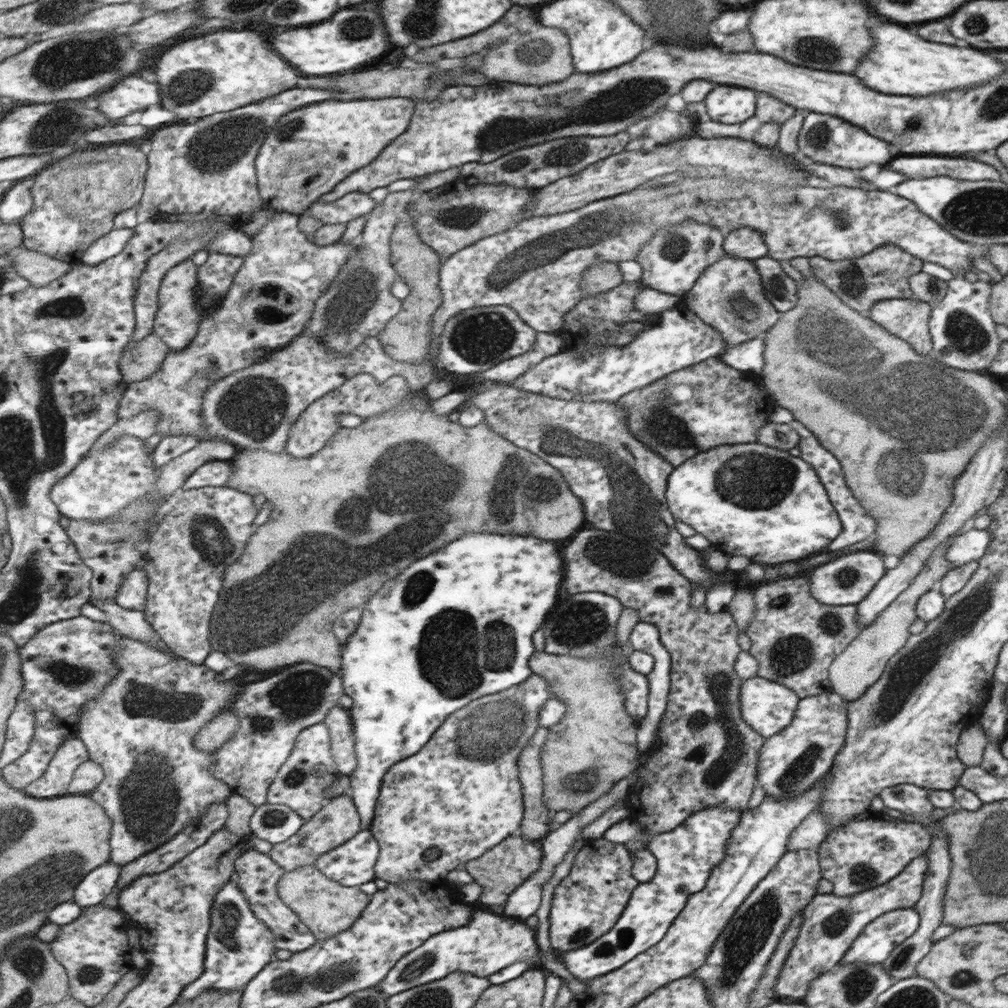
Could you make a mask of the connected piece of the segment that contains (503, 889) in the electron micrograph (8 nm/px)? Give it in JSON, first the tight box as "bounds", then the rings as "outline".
{"bounds":[463,835,542,910],"outline":[[[516,835],[508,837],[495,848],[467,862],[463,867],[472,875],[473,880],[482,886],[479,902],[486,904],[491,910],[493,906],[505,905],[511,893],[541,868],[542,860],[542,850],[538,846],[534,846],[530,839]]]}

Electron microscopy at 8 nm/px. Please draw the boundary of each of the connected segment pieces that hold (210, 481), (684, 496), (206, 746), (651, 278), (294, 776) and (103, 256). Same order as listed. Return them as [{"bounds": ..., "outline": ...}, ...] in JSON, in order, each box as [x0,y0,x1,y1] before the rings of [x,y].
[{"bounds":[183,460,234,490],"outline":[[[214,460],[198,469],[197,472],[188,479],[188,483],[184,485],[183,490],[228,486],[232,475],[234,475],[232,460]]]},{"bounds":[666,441,840,564],"outline":[[[759,441],[736,444],[736,446],[718,446],[714,450],[708,450],[704,454],[698,454],[698,456],[690,458],[683,465],[675,467],[674,472],[670,477],[670,485],[668,486],[668,492],[666,493],[668,499],[668,506],[671,507],[672,515],[680,522],[688,524],[688,526],[694,526],[694,530],[702,536],[706,536],[710,540],[712,546],[720,551],[731,556],[748,556],[756,563],[762,562],[762,564],[780,564],[780,562],[804,562],[804,558],[808,554],[814,554],[814,552],[820,552],[820,550],[826,550],[824,546],[828,546],[838,534],[840,534],[840,520],[838,520],[838,514],[836,510],[832,508],[830,504],[828,493],[822,485],[820,478],[816,475],[816,470],[812,469],[810,464],[802,458],[796,458],[796,456],[790,456],[788,451],[780,450],[775,447],[765,446],[764,443]]]},{"bounds":[195,711,241,752],"outline":[[[233,711],[224,712],[208,722],[195,738],[196,746],[206,752],[215,752],[240,730],[241,718]]]},{"bounds":[636,219,726,296],"outline":[[[688,219],[677,225],[662,226],[642,245],[636,260],[642,265],[641,282],[646,287],[666,294],[684,296],[699,276],[720,257],[726,255],[723,244],[726,234],[720,227],[705,225]]]},{"bounds":[269,722,342,820],"outline":[[[327,722],[310,726],[306,731],[300,733],[295,752],[291,754],[291,758],[283,766],[279,777],[271,786],[269,803],[291,806],[300,816],[310,820],[330,803],[330,799],[324,797],[324,790],[328,786],[332,786],[340,776],[342,773],[335,760],[332,731],[330,731]]]},{"bounds":[81,228,134,265],"outline":[[[134,228],[115,229],[111,233],[106,233],[99,241],[92,243],[92,246],[83,254],[81,262],[97,265],[119,256],[125,252],[134,233]]]}]

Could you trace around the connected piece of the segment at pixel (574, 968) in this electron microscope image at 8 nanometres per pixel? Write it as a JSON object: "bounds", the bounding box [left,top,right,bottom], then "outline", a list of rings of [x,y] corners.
{"bounds":[559,807,743,982],"outline":[[[710,807],[691,814],[678,828],[664,834],[645,832],[631,817],[611,826],[604,838],[623,845],[631,839],[644,839],[646,849],[657,858],[658,869],[650,881],[639,883],[635,888],[636,894],[631,894],[632,906],[628,906],[628,914],[624,914],[624,918],[619,918],[620,926],[616,926],[612,934],[604,934],[604,938],[600,938],[600,942],[592,942],[592,946],[559,954],[568,972],[576,980],[587,982],[624,967],[638,954],[660,943],[674,919],[684,909],[688,896],[700,892],[706,886],[712,869],[725,860],[729,840],[741,822],[743,811],[732,807]]]}

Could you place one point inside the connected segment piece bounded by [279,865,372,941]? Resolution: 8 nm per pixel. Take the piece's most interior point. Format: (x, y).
(328, 907)

